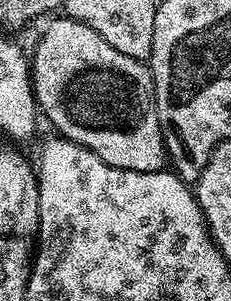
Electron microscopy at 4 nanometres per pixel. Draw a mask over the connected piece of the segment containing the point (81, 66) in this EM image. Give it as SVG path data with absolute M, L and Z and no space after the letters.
M60 17L43 31L35 43L35 56L29 59L31 90L35 93L38 110L56 127L58 134L72 139L77 145L97 153L101 161L117 169L158 171L165 163L163 130L155 112L151 86L151 69L146 62L117 53L101 33L93 33L89 25L76 19Z

